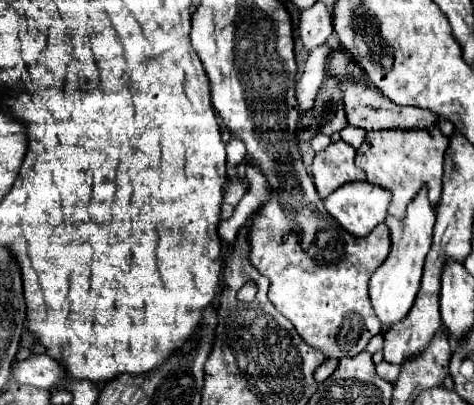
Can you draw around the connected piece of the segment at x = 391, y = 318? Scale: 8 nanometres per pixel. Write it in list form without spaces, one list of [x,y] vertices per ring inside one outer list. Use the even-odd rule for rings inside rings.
[[[421,189],[415,195],[415,199],[407,205],[407,213],[403,221],[387,215],[385,225],[389,227],[389,233],[391,233],[391,251],[387,259],[381,263],[381,267],[377,267],[375,273],[371,275],[369,295],[371,295],[373,309],[377,317],[381,319],[381,323],[399,323],[413,307],[413,301],[419,291],[421,275],[423,275],[423,263],[431,247],[435,209],[429,205],[427,189]]]

